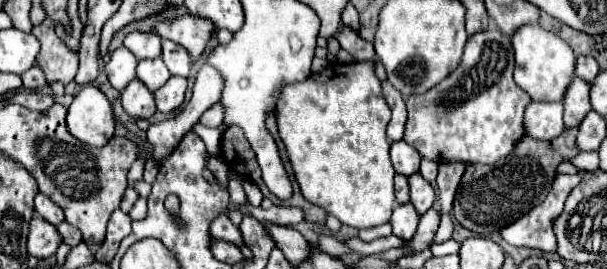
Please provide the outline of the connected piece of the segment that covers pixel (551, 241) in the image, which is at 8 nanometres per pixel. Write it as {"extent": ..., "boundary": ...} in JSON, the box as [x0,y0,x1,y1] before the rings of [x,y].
{"extent":[500,175,582,253],"boundary":[[[556,175],[546,201],[542,201],[538,207],[530,209],[530,213],[516,219],[516,223],[510,223],[510,227],[502,229],[500,237],[514,247],[532,247],[546,253],[554,253],[556,237],[552,231],[552,223],[562,213],[568,193],[580,181],[582,179],[578,175]]]}

